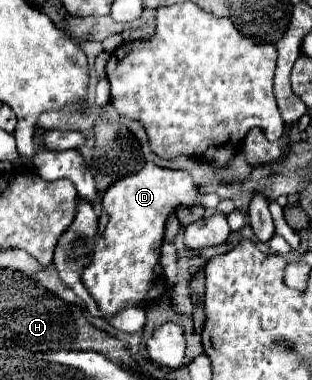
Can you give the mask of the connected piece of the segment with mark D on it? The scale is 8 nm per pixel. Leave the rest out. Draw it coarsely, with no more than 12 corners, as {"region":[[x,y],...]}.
{"region":[[147,163],[103,193],[79,237],[81,281],[105,317],[165,293],[165,219],[197,201],[185,171]]}

